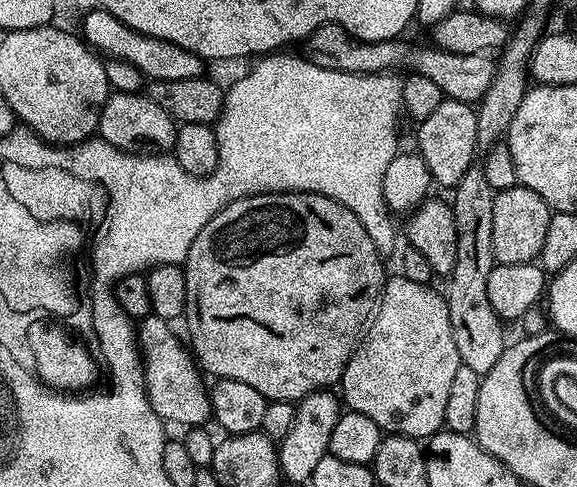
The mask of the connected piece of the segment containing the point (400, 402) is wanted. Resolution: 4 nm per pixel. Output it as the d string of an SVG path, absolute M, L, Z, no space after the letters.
M395 276L391 280L390 277L384 283L369 327L343 371L341 400L350 411L373 418L384 433L412 436L414 440L422 441L444 427L445 405L460 363L446 299L419 280L410 280L407 276Z

